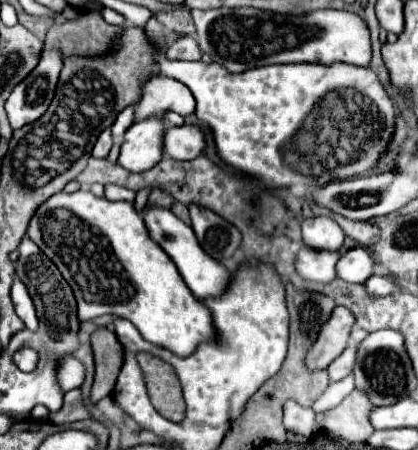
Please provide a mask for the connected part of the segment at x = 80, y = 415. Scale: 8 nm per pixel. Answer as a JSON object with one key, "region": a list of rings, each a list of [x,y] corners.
{"region":[[[72,389],[64,395],[64,405],[62,405],[62,411],[56,411],[56,413],[50,413],[50,421],[56,423],[56,425],[62,425],[62,423],[74,423],[74,421],[80,421],[80,419],[88,419],[90,413],[84,405],[84,399],[82,399],[82,391],[80,389]]]}

